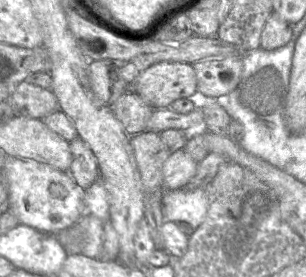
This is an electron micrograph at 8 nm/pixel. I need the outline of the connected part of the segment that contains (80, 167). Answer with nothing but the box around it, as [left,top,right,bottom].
[68,137,99,190]

